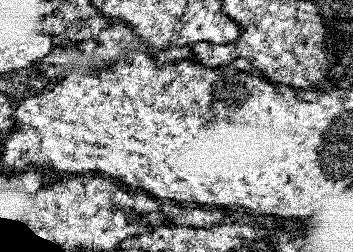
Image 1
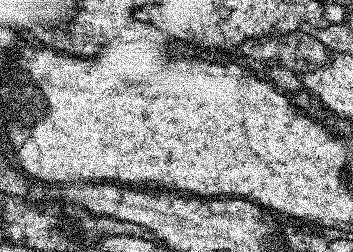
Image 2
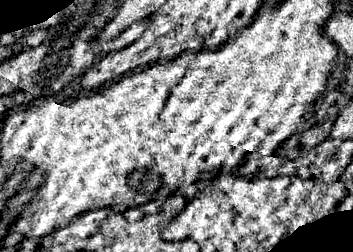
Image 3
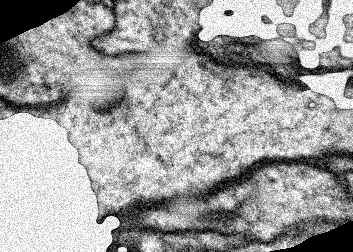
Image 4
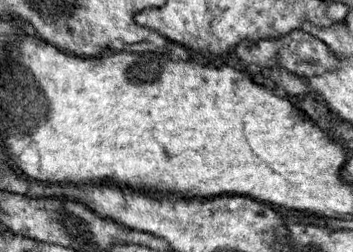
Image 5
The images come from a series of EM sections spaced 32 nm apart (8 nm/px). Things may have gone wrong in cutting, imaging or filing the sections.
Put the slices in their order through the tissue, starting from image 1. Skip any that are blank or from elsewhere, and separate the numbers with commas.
1, 4, 3, 5, 2

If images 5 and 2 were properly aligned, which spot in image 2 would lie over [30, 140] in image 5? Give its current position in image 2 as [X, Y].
[29, 134]

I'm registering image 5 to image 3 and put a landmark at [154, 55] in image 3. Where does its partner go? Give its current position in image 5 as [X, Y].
[170, 210]

